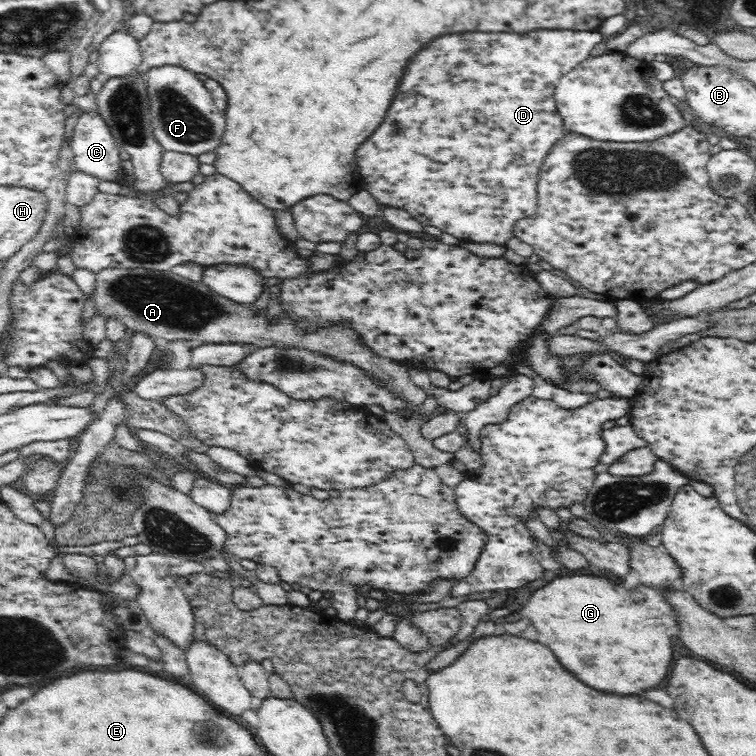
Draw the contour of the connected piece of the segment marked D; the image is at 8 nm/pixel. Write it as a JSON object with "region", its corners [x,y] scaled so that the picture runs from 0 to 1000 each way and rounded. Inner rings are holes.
{"region":[[[720,38],[701,40],[701,45],[611,42],[585,45],[585,50],[574,50],[574,56],[566,56],[558,66],[553,66],[553,71],[548,71],[548,77],[542,77],[542,87],[537,87],[537,98],[526,111],[526,124],[521,124],[521,135],[511,151],[511,161],[492,177],[487,188],[474,196],[471,209],[476,217],[475,228],[484,239],[484,250],[505,270],[516,270],[545,283],[560,299],[578,299],[585,307],[616,319],[668,323],[669,317],[681,312],[679,304],[683,294],[708,283],[712,275],[712,233],[720,209],[730,198],[730,193],[751,175],[733,132],[733,114],[741,108],[743,98],[751,98],[754,93],[759,93],[759,87],[782,77],[782,66],[799,54],[799,48],[791,40]]]}

